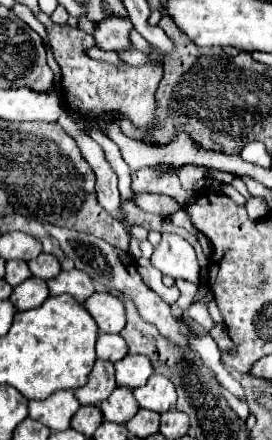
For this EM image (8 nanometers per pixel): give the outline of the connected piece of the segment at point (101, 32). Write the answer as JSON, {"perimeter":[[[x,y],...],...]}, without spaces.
{"perimeter":[[[106,18],[98,22],[96,26],[96,36],[94,38],[96,46],[104,50],[116,50],[116,52],[128,52],[134,50],[130,38],[130,31],[134,28],[128,18]]]}

